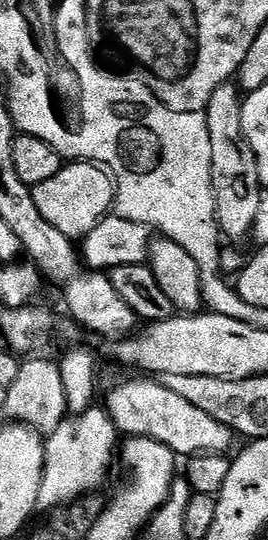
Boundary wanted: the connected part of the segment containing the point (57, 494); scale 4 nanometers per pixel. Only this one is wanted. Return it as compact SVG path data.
M92 407L84 413L68 416L59 424L57 431L49 434L43 446L45 463L41 475L39 509L66 509L82 502L88 495L95 495L111 469L111 460L114 457L116 460L120 441L121 434L106 408Z

